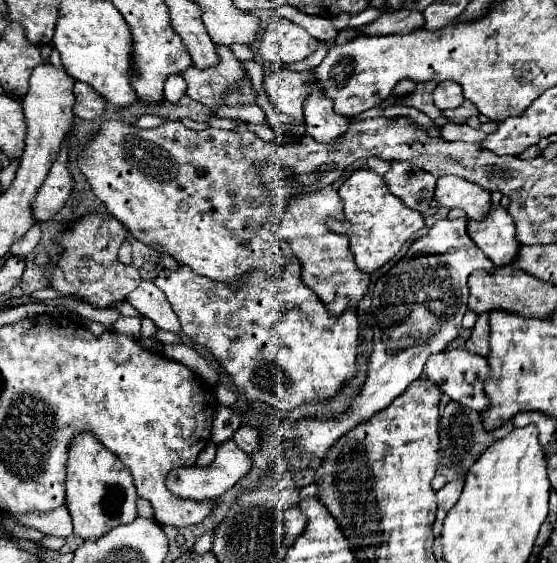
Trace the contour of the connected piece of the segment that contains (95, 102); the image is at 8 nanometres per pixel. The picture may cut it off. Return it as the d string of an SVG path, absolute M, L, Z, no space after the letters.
M75 83L75 107L73 113L81 119L95 119L105 111L105 101L95 93L91 85Z

